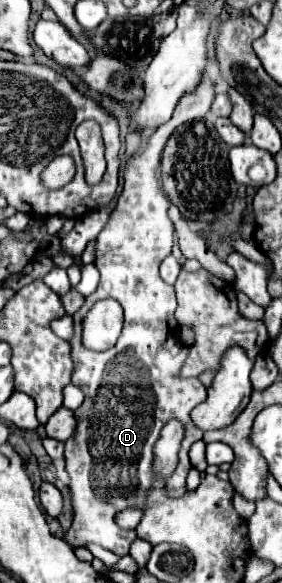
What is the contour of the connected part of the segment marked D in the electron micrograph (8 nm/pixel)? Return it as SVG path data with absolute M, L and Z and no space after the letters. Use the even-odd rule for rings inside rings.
M204 75L200 85L196 87L194 93L188 93L182 97L178 103L172 119L158 127L146 141L144 153L134 153L126 161L124 169L124 191L116 203L116 209L110 215L108 225L100 231L98 235L98 253L94 265L100 271L100 285L98 289L86 297L84 305L80 311L74 315L74 339L70 341L72 345L72 361L74 361L74 373L72 373L72 383L82 387L86 399L80 409L74 411L74 417L78 421L76 435L66 441L66 471L70 475L70 491L72 491L72 505L74 505L74 523L66 533L66 541L72 547L78 547L80 543L98 543L116 555L128 555L130 543L136 539L134 531L122 529L116 521L114 515L120 511L134 507L134 509L144 509L146 505L146 495L154 483L154 443L158 441L158 435L162 427L170 419L178 419L184 425L184 439L180 443L178 453L178 463L172 475L164 477L164 489L168 491L170 497L182 497L186 493L186 477L190 471L190 459L188 451L190 445L198 439L202 439L202 431L190 421L190 411L206 399L206 387L198 379L180 379L178 371L182 369L182 363L186 361L188 347L182 347L180 343L180 333L178 333L178 323L174 319L174 309L176 309L176 295L174 287L166 285L158 273L158 267L166 255L170 255L172 245L174 245L174 227L172 221L166 213L168 201L162 193L160 179L158 179L158 167L162 159L162 151L166 147L166 141L174 133L174 129L182 123L190 123L194 119L202 119L214 101L214 87ZM112 297L120 301L124 309L124 329L118 339L118 345L112 347L110 351L92 351L82 345L82 317L84 313L92 307L92 303Z

